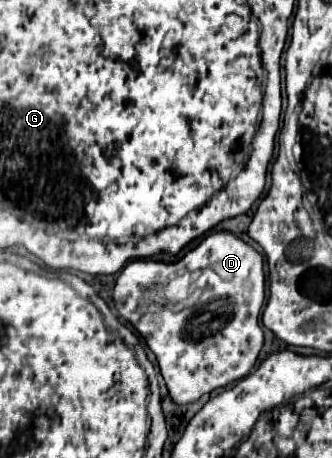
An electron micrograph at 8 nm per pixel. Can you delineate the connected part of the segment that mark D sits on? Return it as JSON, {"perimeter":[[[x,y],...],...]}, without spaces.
{"perimeter":[[[213,231],[209,233],[195,249],[191,249],[189,253],[185,253],[183,259],[175,261],[175,263],[157,263],[157,261],[131,261],[121,273],[119,273],[119,279],[115,283],[115,293],[113,293],[113,299],[115,299],[115,307],[119,311],[119,315],[123,319],[127,319],[129,323],[135,325],[135,329],[139,331],[139,335],[143,337],[143,341],[149,345],[149,349],[155,353],[157,357],[157,365],[159,365],[159,371],[167,383],[167,389],[169,389],[169,395],[173,397],[175,403],[181,403],[181,405],[187,405],[187,403],[193,403],[197,401],[199,397],[203,395],[209,395],[213,389],[219,389],[219,387],[225,387],[225,385],[231,385],[235,383],[237,379],[245,377],[251,367],[255,365],[257,361],[257,355],[263,347],[263,331],[259,327],[259,313],[261,313],[261,307],[263,307],[263,299],[265,299],[265,273],[263,273],[263,257],[253,249],[249,247],[247,243],[243,243],[239,237],[235,237],[233,233],[227,233],[227,231]]]}

